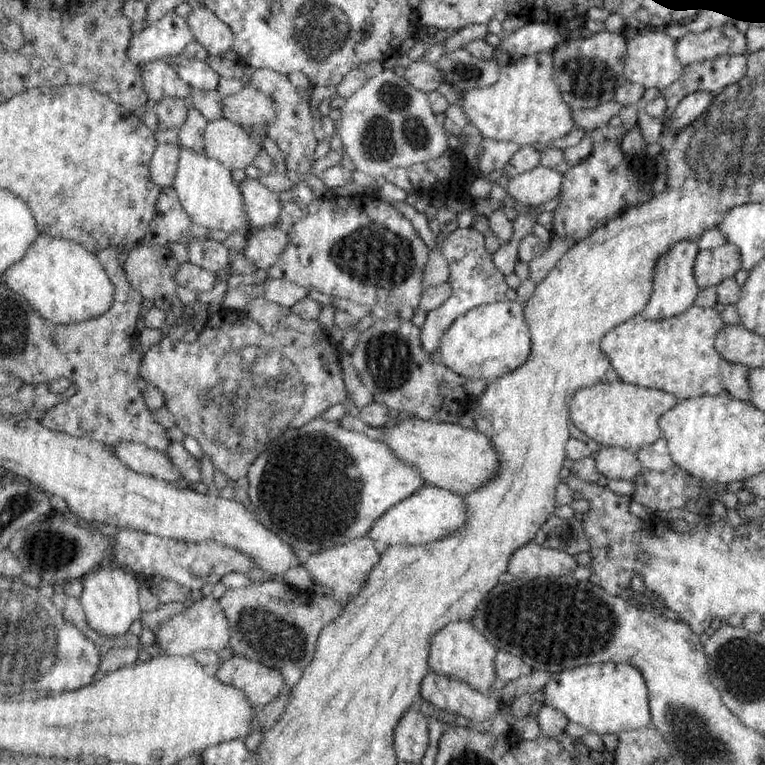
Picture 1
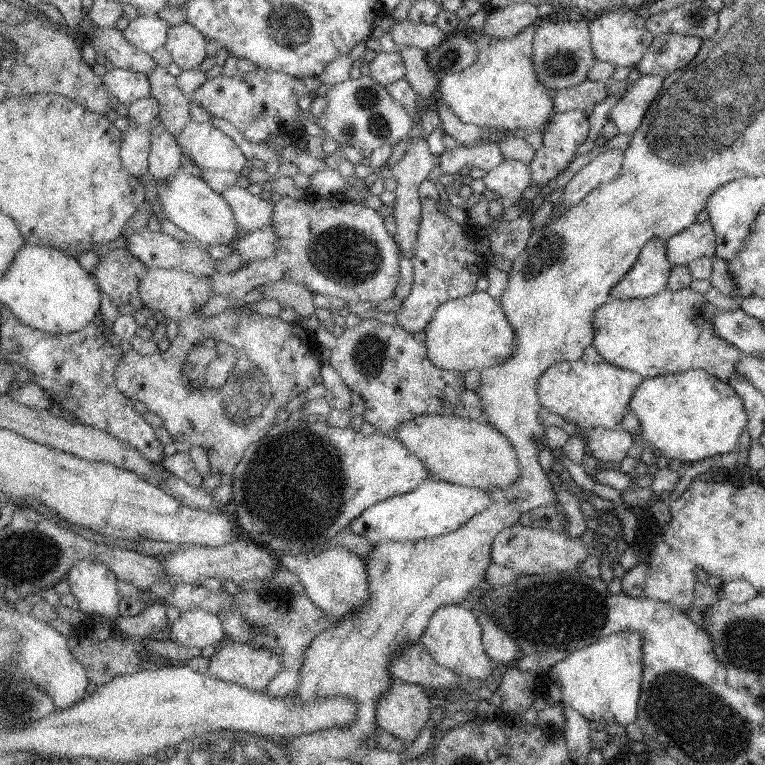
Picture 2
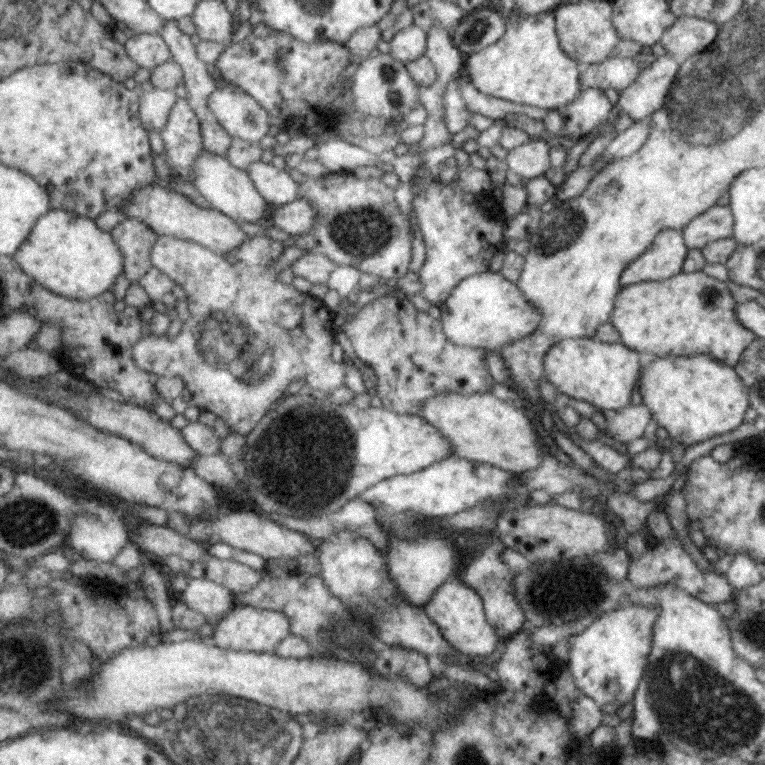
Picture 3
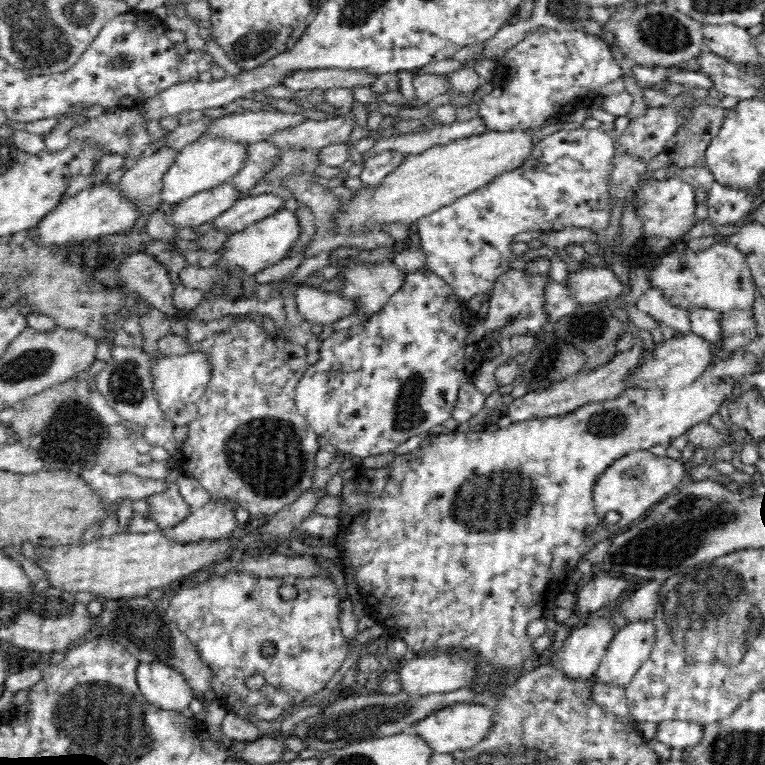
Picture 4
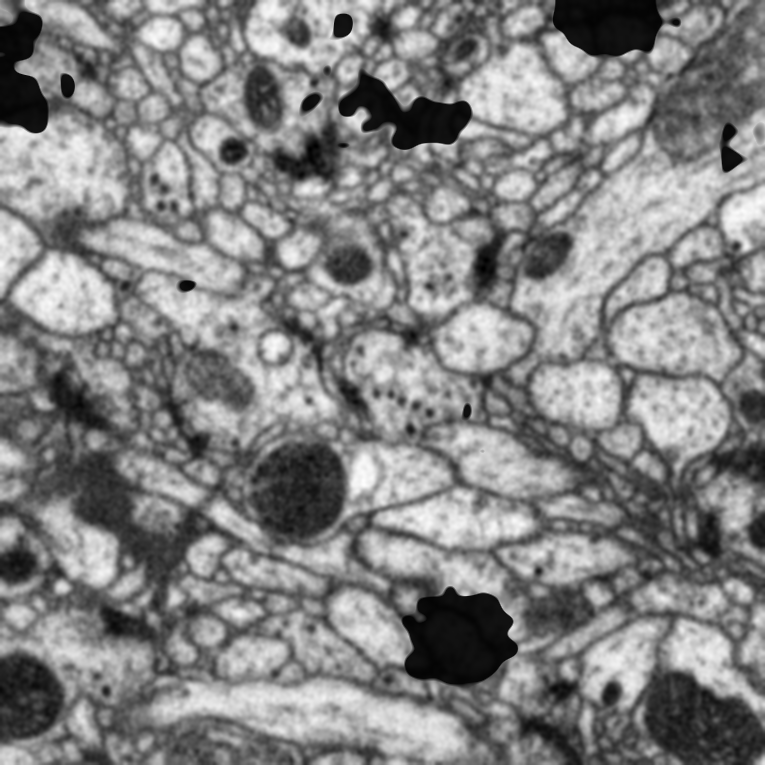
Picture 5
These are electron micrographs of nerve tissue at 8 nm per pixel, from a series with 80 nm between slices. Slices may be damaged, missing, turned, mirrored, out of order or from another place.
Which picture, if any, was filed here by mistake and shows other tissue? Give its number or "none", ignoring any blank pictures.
4

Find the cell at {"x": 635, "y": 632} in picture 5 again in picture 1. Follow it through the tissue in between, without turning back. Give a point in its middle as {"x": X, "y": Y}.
{"x": 608, "y": 698}

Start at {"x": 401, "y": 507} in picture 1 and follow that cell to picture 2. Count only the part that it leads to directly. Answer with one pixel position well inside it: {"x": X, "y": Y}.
{"x": 437, "y": 508}

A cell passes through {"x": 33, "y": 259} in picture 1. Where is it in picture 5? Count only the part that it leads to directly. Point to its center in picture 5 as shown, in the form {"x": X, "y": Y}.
{"x": 64, "y": 293}

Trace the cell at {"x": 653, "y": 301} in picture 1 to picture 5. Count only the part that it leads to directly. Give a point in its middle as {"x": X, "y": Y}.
{"x": 650, "y": 281}

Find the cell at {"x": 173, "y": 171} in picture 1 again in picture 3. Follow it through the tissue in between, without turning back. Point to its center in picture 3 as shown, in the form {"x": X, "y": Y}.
{"x": 156, "y": 106}

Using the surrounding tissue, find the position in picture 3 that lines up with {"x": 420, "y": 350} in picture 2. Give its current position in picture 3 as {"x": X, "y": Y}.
{"x": 432, "y": 324}

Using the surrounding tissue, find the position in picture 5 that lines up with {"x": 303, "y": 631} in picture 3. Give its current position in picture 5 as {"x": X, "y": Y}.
{"x": 300, "y": 661}

